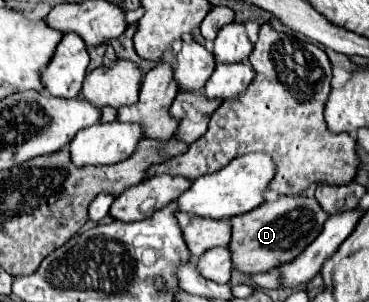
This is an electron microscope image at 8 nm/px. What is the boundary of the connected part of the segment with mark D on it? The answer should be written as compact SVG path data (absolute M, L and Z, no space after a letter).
M302 195L280 197L274 203L262 203L262 207L256 207L252 213L248 211L248 215L236 215L236 219L230 219L232 243L228 245L234 269L248 275L266 273L272 267L294 259L320 235L326 219L328 215L318 201Z

